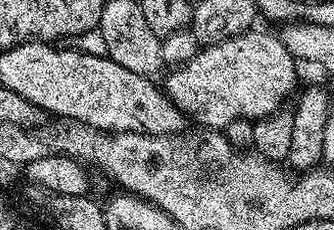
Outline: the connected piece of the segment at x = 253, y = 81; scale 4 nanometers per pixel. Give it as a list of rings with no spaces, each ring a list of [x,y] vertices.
[[[242,32],[228,40],[200,47],[199,53],[180,68],[172,68],[166,74],[167,97],[181,109],[188,121],[208,130],[224,130],[231,122],[247,119],[252,122],[265,119],[284,107],[287,99],[297,92],[295,83],[299,80],[299,72],[295,69],[297,59],[282,44],[275,32]]]

